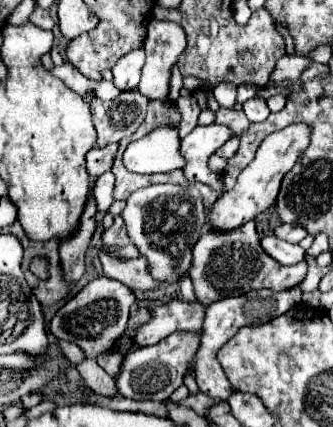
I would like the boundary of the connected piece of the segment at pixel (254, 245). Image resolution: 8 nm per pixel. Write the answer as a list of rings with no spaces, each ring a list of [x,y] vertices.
[[[249,221],[241,225],[235,231],[229,233],[205,233],[193,247],[193,267],[189,269],[193,285],[195,285],[195,297],[201,305],[209,305],[213,301],[219,301],[223,297],[235,297],[249,293],[253,289],[273,289],[283,291],[297,287],[305,275],[307,275],[307,263],[301,261],[291,267],[279,265],[275,259],[271,259],[259,245],[259,237],[255,231],[255,221]]]

